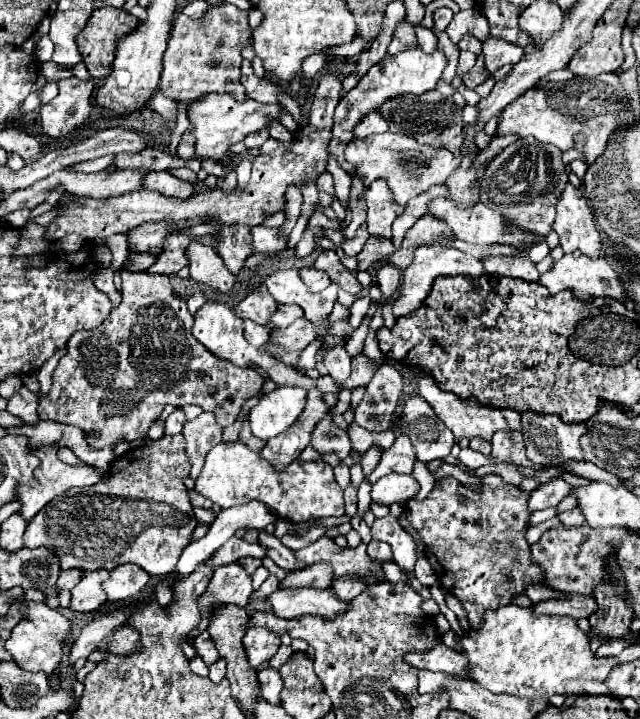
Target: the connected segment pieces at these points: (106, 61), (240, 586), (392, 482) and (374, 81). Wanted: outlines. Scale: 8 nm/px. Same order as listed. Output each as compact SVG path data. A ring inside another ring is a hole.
M98 8L92 12L84 30L76 36L76 44L94 80L102 80L110 74L110 64L114 62L118 40L132 32L138 18L118 8Z
M230 562L230 564L218 566L208 584L208 590L198 600L202 622L194 632L190 632L190 638L206 630L208 614L212 608L216 608L218 604L246 606L250 592L252 592L252 576L246 572L246 568L242 568L242 564Z
M388 474L372 486L372 502L394 504L404 502L420 490L418 482L408 474Z
M412 44L410 48L406 48L402 54L398 56L386 56L382 58L378 64L374 64L360 80L358 84L346 92L346 96L342 96L342 100L336 106L334 112L334 128L332 128L332 140L330 140L330 154L338 160L338 164L348 172L354 174L354 166L350 162L344 160L344 148L346 144L354 138L352 128L356 126L356 122L370 110L378 110L378 106L392 96L402 96L408 92L414 94L422 94L428 92L436 86L436 82L440 80L442 70L446 68L448 58L444 56L444 52L440 48L436 48L432 54L426 54L418 44Z

